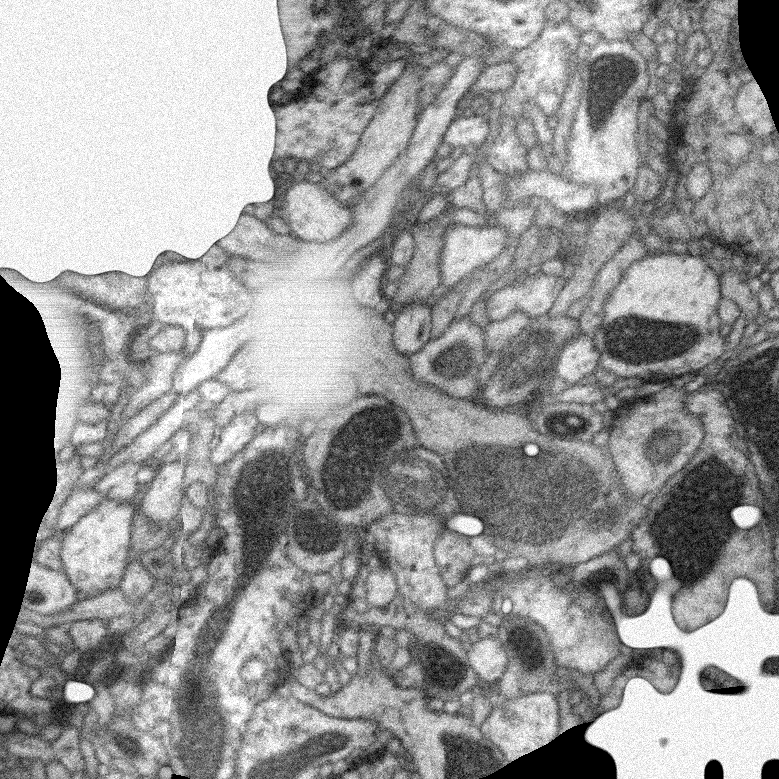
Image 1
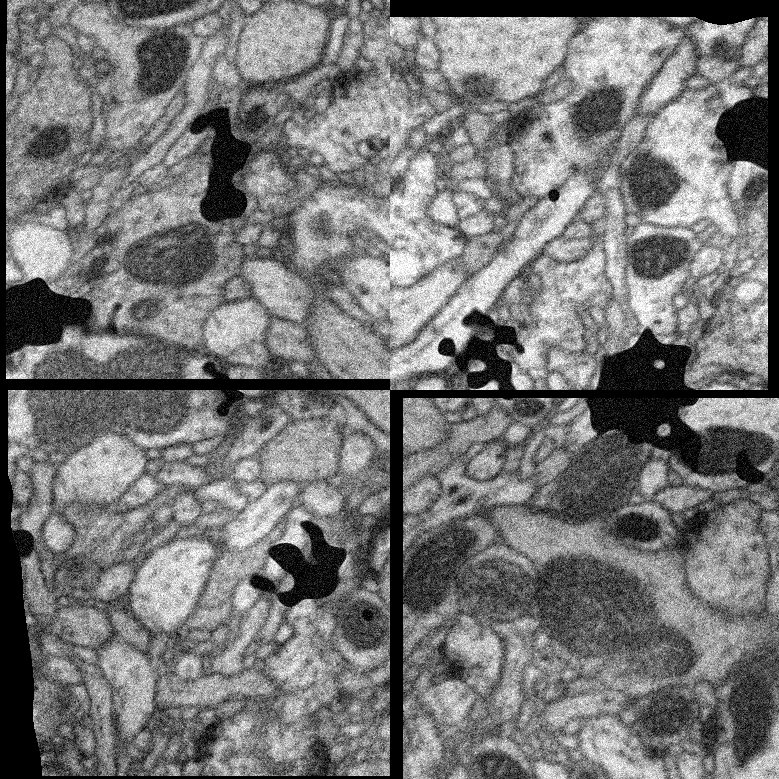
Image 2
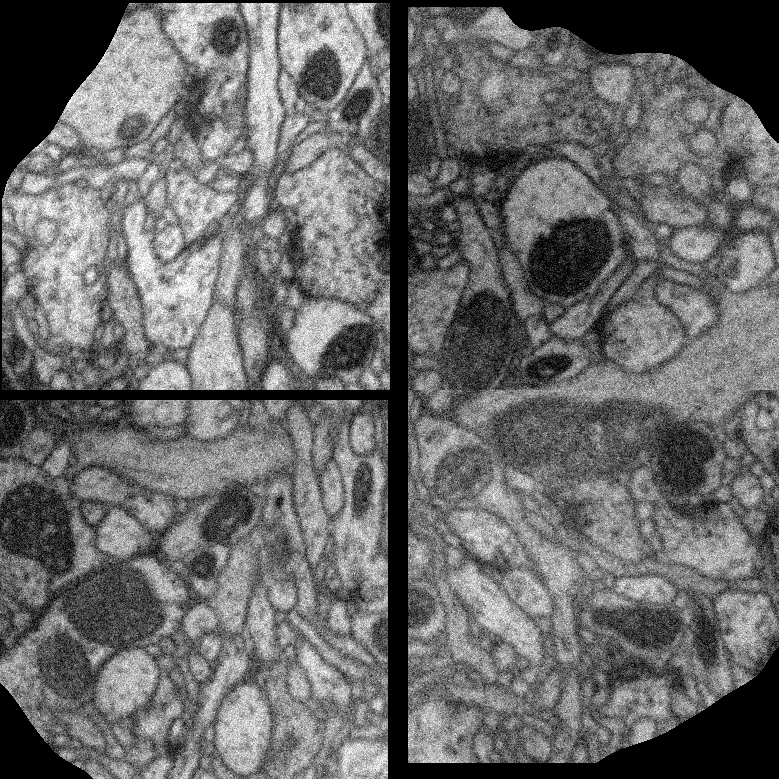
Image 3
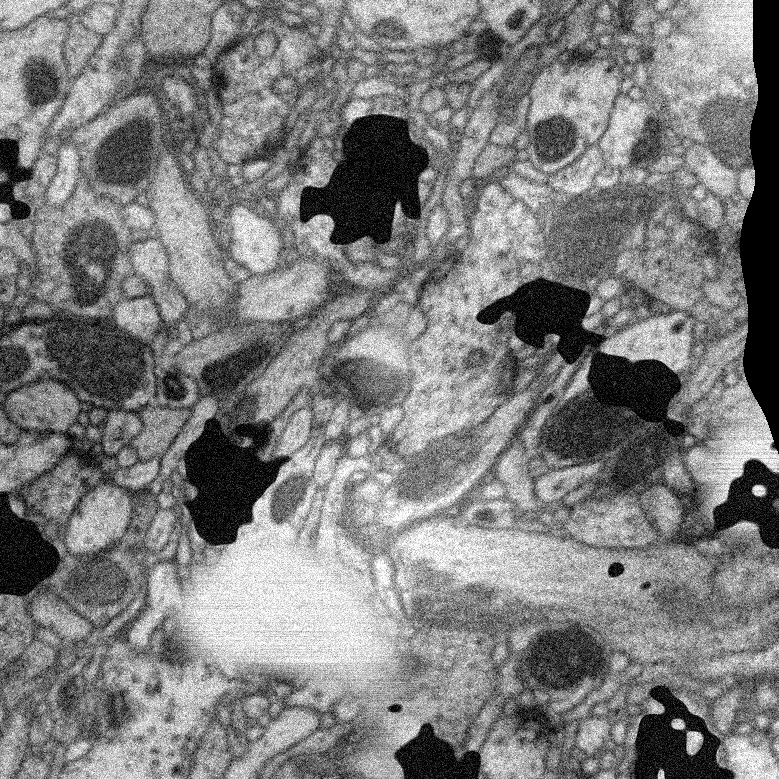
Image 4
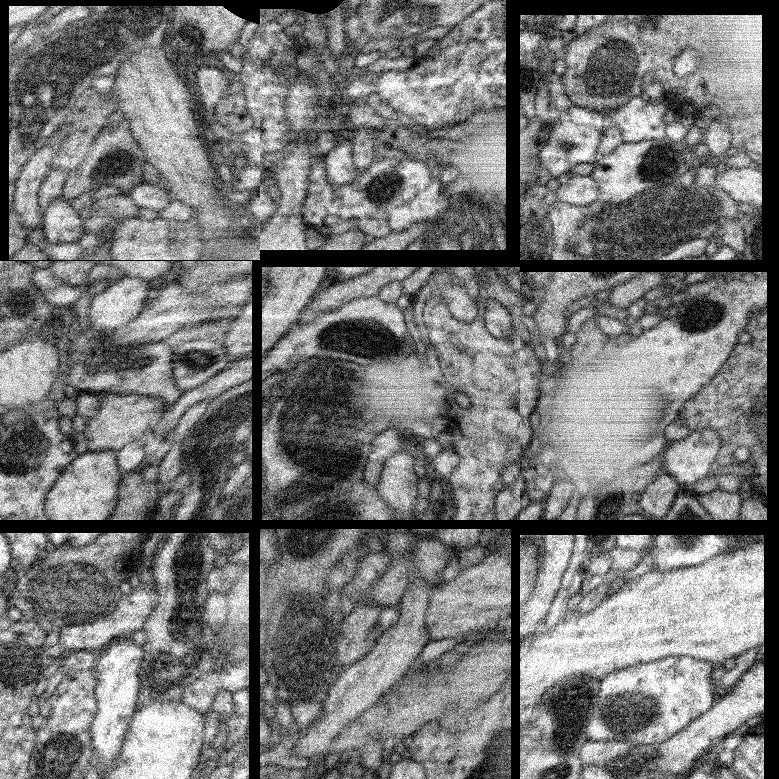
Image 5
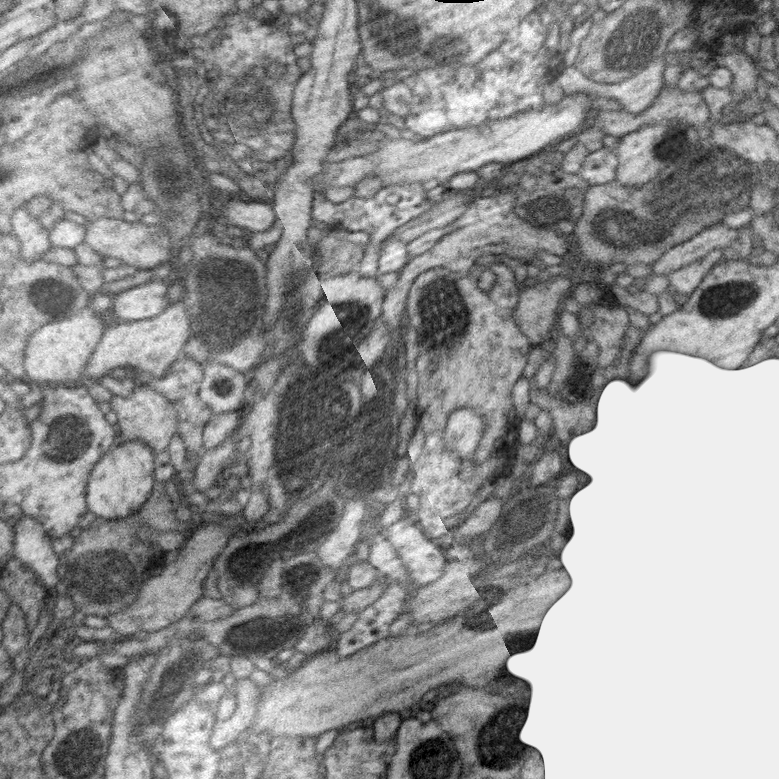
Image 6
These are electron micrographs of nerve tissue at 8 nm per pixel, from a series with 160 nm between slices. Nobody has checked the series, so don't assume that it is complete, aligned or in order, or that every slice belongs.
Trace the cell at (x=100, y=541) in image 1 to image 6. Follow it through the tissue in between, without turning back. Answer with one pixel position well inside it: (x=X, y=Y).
(x=118, y=485)

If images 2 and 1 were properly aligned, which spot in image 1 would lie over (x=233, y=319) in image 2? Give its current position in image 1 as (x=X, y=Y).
(x=170, y=274)

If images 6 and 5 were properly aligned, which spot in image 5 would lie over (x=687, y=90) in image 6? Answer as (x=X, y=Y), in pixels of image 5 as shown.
(x=662, y=127)

